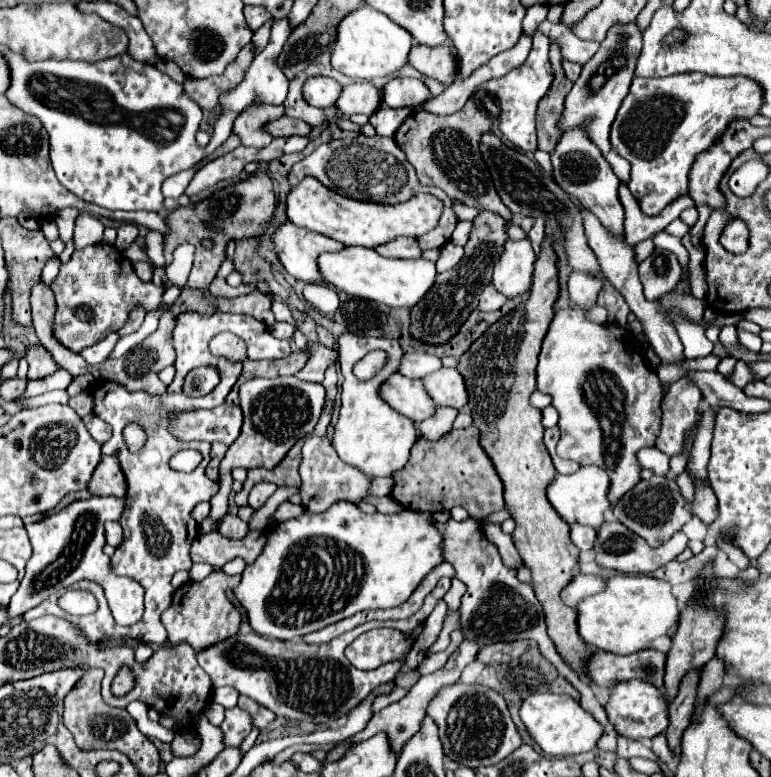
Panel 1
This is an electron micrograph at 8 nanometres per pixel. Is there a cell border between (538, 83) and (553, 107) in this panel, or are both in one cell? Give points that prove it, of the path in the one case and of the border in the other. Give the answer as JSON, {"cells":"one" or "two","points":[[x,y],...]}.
{"cells":"two","points":[[538,149],[536,113],[541,98],[547,94],[554,80],[554,70],[549,58],[551,42]]}

